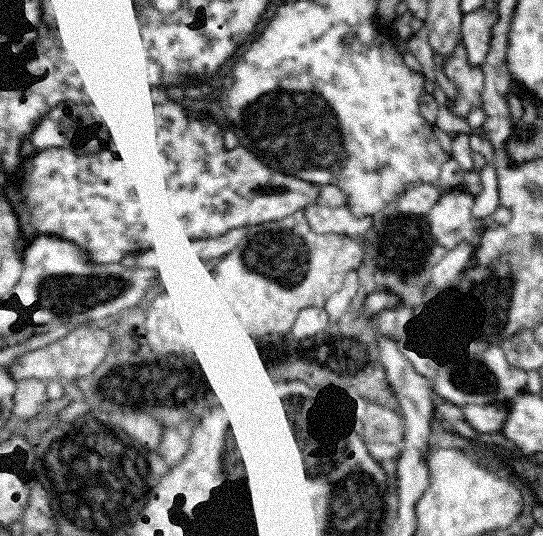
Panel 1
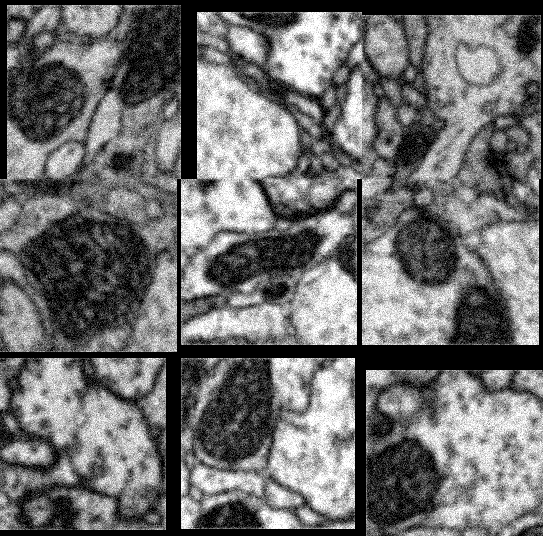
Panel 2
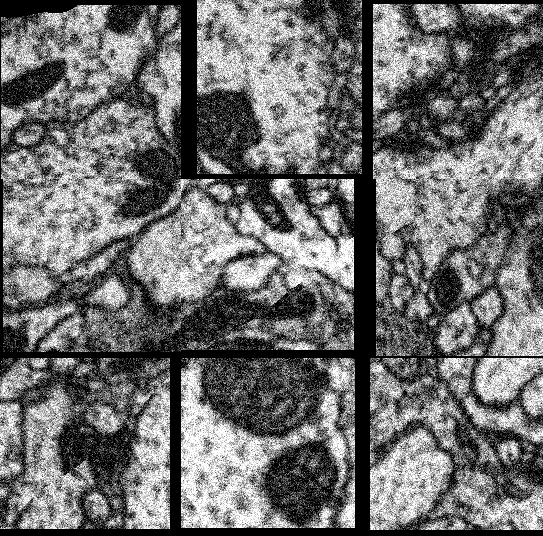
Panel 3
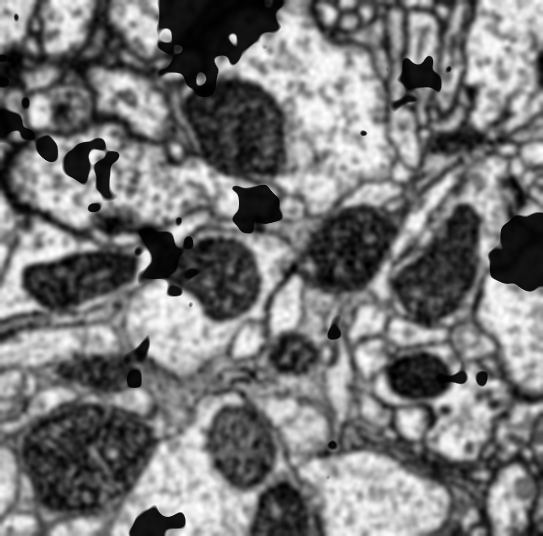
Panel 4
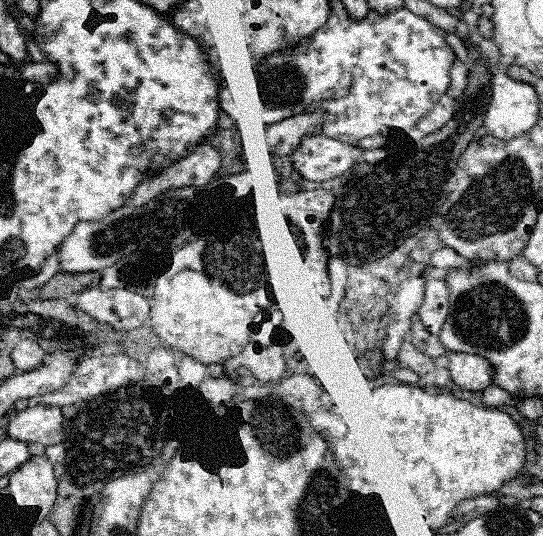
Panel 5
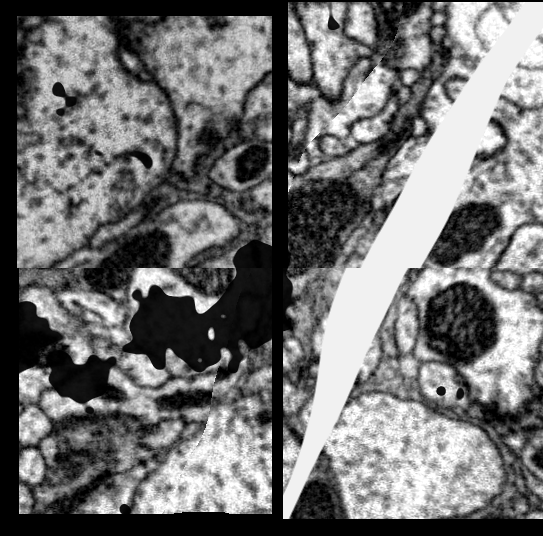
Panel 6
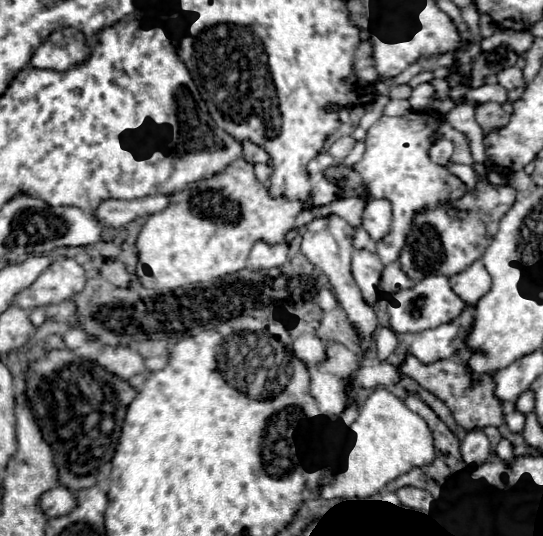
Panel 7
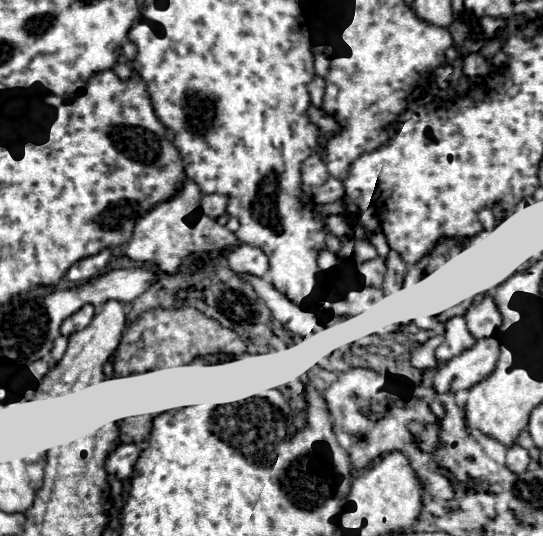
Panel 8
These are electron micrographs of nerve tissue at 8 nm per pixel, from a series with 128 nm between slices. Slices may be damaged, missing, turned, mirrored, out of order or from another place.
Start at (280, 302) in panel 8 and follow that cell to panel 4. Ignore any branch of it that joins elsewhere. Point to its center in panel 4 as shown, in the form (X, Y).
(406, 334)

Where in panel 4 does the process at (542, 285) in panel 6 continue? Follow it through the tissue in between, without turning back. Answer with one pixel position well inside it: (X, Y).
(471, 344)

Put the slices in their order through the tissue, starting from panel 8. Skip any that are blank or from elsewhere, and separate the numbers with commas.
8, 3, 7, 1, 4, 2, 5, 6

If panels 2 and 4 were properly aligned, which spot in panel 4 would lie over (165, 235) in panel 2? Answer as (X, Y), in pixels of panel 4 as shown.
(170, 427)

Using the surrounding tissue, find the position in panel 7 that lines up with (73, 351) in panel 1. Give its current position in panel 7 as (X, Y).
(47, 282)

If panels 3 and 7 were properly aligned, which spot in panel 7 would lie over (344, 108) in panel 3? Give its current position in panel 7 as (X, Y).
(351, 77)

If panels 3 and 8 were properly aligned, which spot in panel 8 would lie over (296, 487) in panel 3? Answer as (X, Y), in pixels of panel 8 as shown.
(304, 496)

